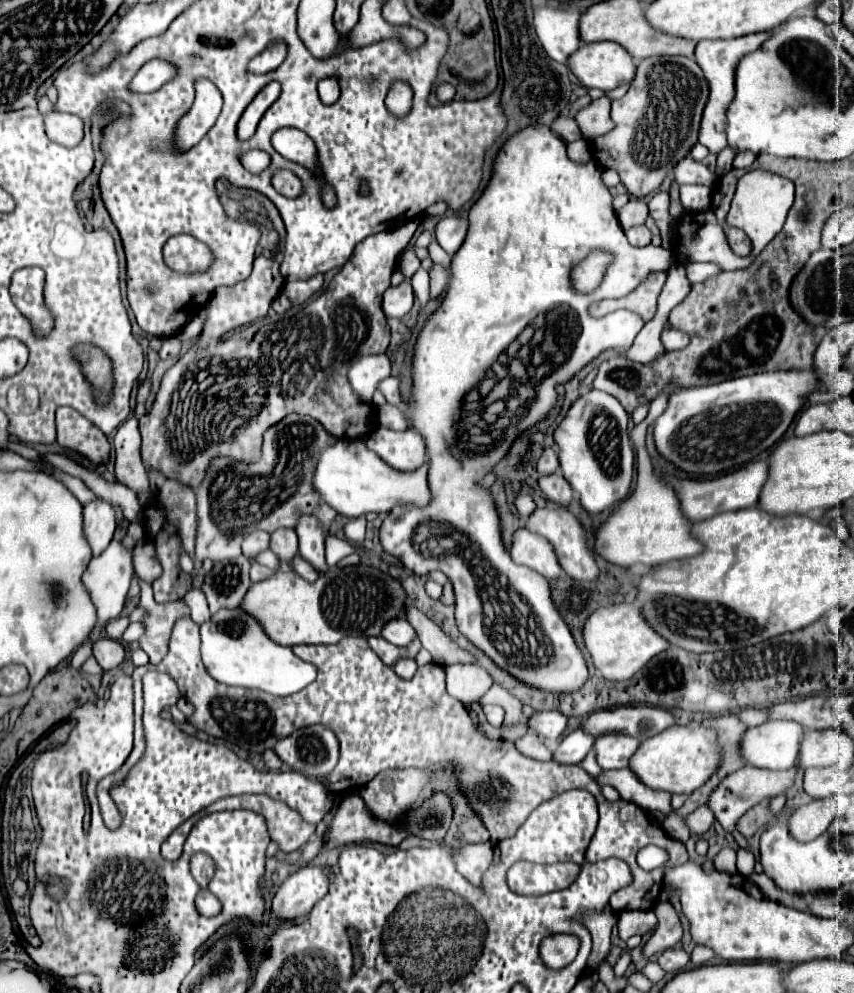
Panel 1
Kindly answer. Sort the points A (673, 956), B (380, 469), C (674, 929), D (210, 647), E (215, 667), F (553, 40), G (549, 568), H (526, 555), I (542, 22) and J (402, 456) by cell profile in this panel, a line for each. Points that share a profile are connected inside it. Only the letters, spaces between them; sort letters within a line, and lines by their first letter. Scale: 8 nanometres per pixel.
A
B
C
D E
F I
G H
J

